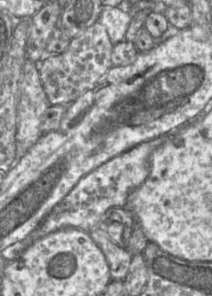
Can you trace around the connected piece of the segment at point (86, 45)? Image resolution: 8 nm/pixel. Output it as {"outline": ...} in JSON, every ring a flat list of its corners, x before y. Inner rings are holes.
{"outline":[[97,21,73,38,64,52,45,56,39,63,39,74,50,105,69,105,94,88,113,66,113,46,106,28]]}

